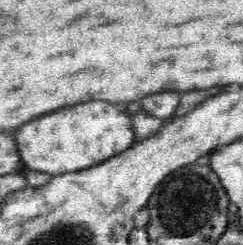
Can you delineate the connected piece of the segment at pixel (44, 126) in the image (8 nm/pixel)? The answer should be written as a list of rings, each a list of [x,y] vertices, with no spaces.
[[[80,103],[74,107],[58,109],[42,119],[34,119],[34,123],[26,123],[22,131],[16,135],[18,149],[22,155],[24,165],[30,165],[32,171],[42,171],[54,175],[68,175],[78,173],[88,167],[106,163],[112,157],[130,151],[136,145],[134,133],[134,117],[126,113],[126,103]]]

